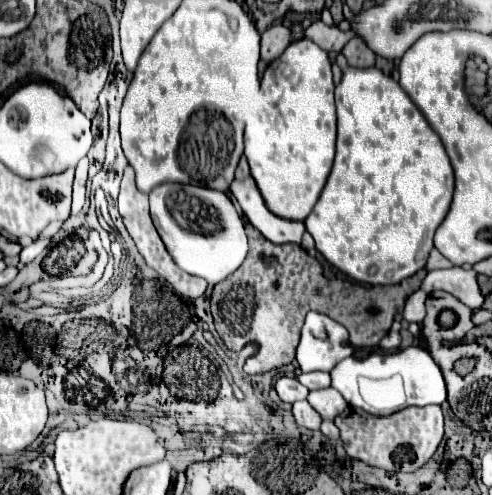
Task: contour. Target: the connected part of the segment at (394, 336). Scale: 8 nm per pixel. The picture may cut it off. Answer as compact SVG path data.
M390 330L390 332L380 340L378 346L380 346L382 350L386 350L386 352L390 352L390 350L398 350L398 348L400 348L400 332Z

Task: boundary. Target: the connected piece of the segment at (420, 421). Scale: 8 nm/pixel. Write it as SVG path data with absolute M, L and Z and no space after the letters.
M412 406L390 416L364 414L358 408L346 408L336 420L322 420L322 434L328 438L338 438L342 434L344 450L350 458L362 460L368 466L382 468L388 472L414 472L424 466L444 436L444 416L440 406Z

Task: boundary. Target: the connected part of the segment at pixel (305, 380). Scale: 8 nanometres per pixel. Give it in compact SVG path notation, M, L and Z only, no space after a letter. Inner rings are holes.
M308 372L308 374L300 374L298 380L308 390L318 390L318 388L328 388L330 386L330 374L328 372Z

